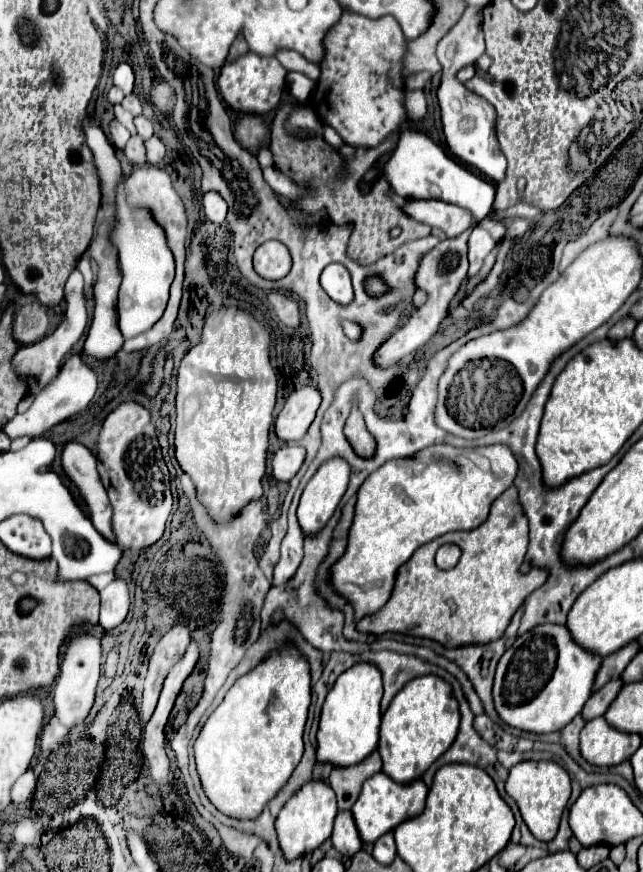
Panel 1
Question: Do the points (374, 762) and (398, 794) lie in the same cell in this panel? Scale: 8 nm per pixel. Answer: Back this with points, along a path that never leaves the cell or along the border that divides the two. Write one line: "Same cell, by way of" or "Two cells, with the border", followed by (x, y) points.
Two cells, with the border (350, 810), (352, 808), (352, 805), (356, 803), (358, 797), (360, 796), (364, 781), (367, 781), (370, 777), (372, 777), (372, 775), (381, 772)

